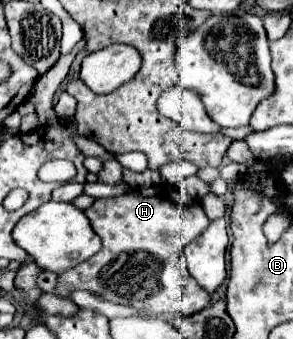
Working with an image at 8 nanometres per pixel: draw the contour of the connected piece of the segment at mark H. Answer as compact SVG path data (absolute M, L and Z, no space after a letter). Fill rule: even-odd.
M150 187L110 199L98 199L86 209L86 215L92 229L102 239L102 251L60 273L54 291L56 297L66 299L72 291L84 289L106 301L128 305L148 315L178 317L194 315L210 305L210 293L190 277L184 259L184 247L210 225L198 201L176 205L162 197L156 187ZM172 235L178 235L178 241L172 241Z

